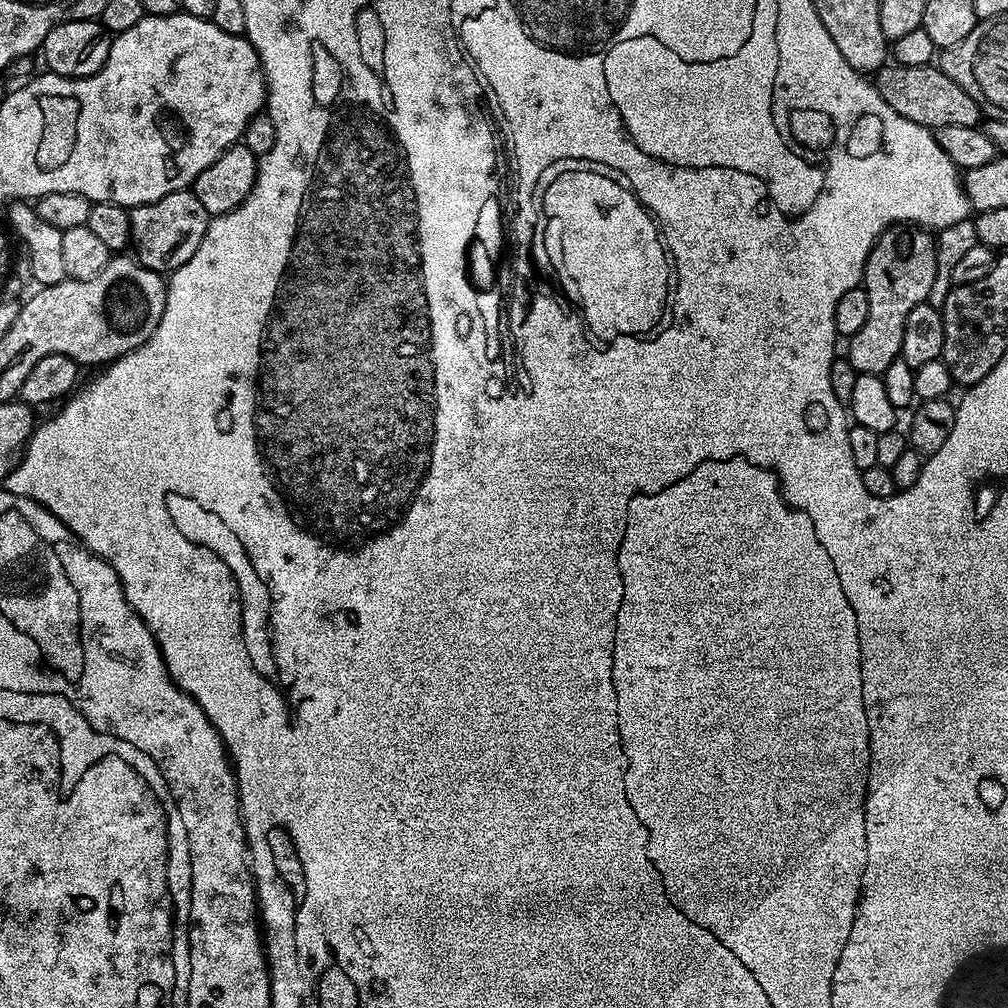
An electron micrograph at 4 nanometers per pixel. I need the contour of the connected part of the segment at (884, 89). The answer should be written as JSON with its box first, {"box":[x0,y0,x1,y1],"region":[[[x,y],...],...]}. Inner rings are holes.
{"box":[874,64,982,130],"region":[[[932,64],[922,66],[885,66],[875,73],[874,91],[881,100],[887,102],[889,108],[902,114],[902,118],[910,118],[910,122],[918,122],[918,126],[933,130],[942,126],[977,127],[981,123],[982,113],[978,102],[958,86],[952,78],[946,78],[944,71]]]}

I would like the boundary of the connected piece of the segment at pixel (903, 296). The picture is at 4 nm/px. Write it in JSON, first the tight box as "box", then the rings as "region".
{"box":[846,224,936,377],"region":[[[894,224],[885,228],[866,256],[862,286],[870,298],[870,314],[866,326],[848,341],[846,359],[861,376],[883,377],[886,366],[900,359],[902,330],[906,330],[906,314],[914,306],[925,303],[936,274],[936,239],[929,229],[915,224]]]}

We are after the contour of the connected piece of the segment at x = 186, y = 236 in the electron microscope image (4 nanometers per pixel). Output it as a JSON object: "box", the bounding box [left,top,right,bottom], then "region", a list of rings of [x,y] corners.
{"box":[130,190,209,274],"region":[[[191,190],[166,194],[166,198],[158,198],[158,202],[139,204],[130,211],[131,251],[142,266],[171,274],[194,258],[194,250],[198,250],[206,234],[209,219],[206,206],[198,202]]]}

